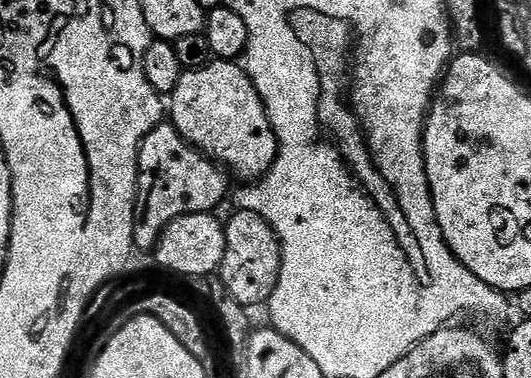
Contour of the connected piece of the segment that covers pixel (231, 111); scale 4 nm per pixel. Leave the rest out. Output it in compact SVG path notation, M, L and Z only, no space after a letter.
M213 60L201 70L185 70L170 95L170 121L195 150L201 150L233 179L241 178L239 181L244 184L252 184L263 178L278 153L274 128L268 119L264 101L258 96L248 71L236 60Z

